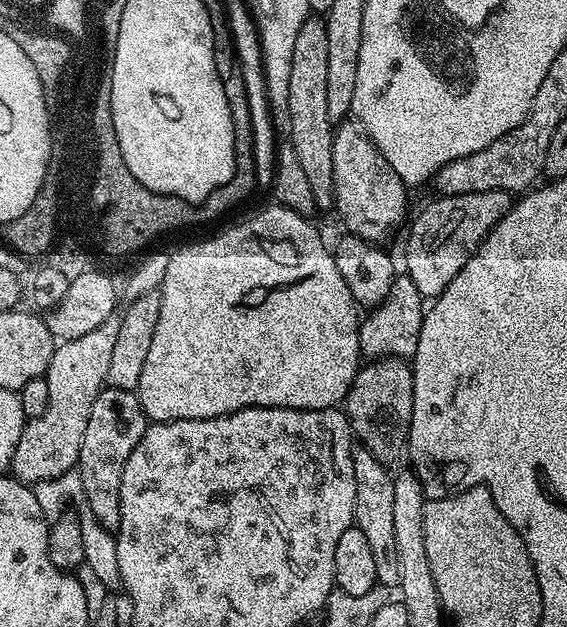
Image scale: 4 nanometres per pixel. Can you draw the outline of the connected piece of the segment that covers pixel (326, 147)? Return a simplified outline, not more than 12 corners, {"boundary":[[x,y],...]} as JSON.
{"boundary":[[323,19],[290,58],[287,143],[320,210],[336,203]]}

